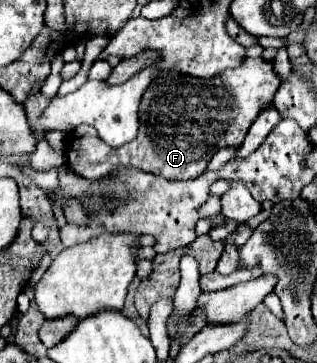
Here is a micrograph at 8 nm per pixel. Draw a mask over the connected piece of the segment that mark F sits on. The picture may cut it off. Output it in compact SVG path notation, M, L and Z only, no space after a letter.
M262 57L258 59L244 59L240 67L236 69L226 69L216 77L210 79L200 79L200 77L190 77L184 73L174 73L174 71L158 71L148 85L148 89L142 95L140 101L140 131L138 137L118 149L104 145L96 133L84 133L84 127L74 129L68 135L66 141L66 159L68 167L78 173L84 179L98 179L106 173L112 171L112 167L124 167L132 165L136 169L160 175L164 179L194 179L198 177L212 155L224 147L232 145L242 145L246 137L246 129L250 127L250 121L260 113L262 105L268 105L274 97L274 93L280 87L280 77L274 73L274 67L270 61L264 61Z

